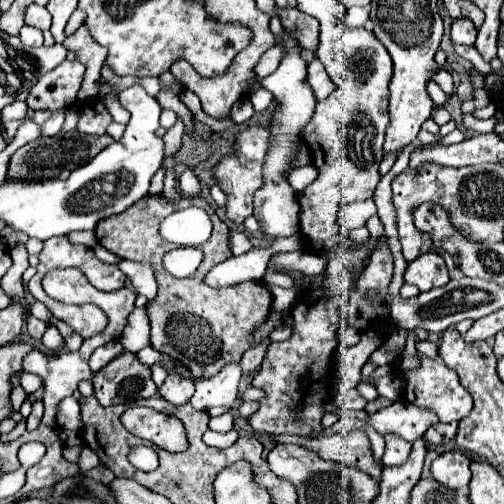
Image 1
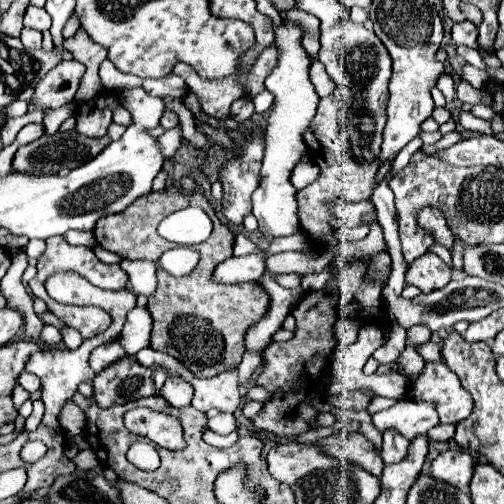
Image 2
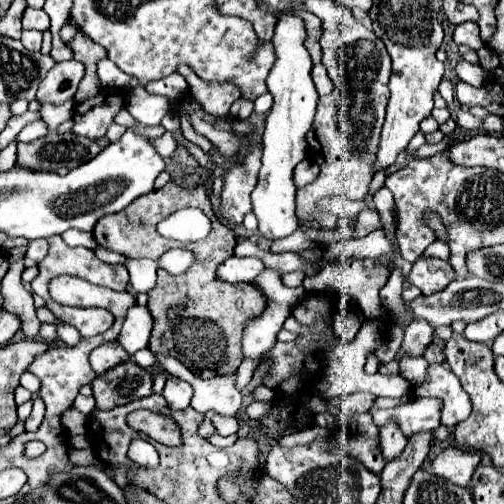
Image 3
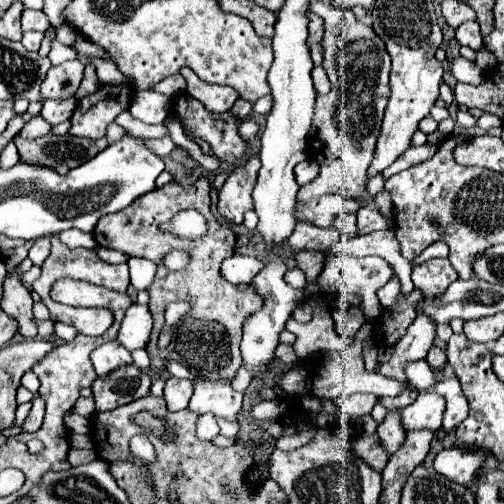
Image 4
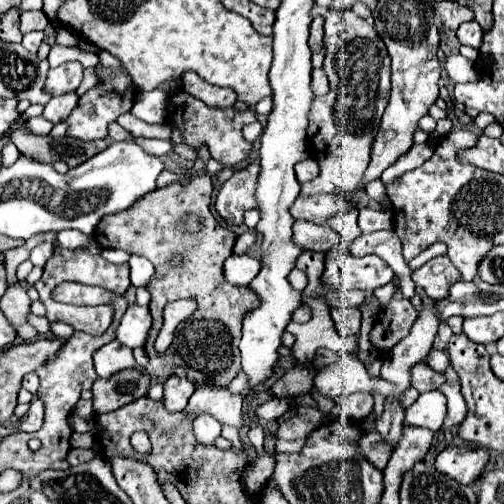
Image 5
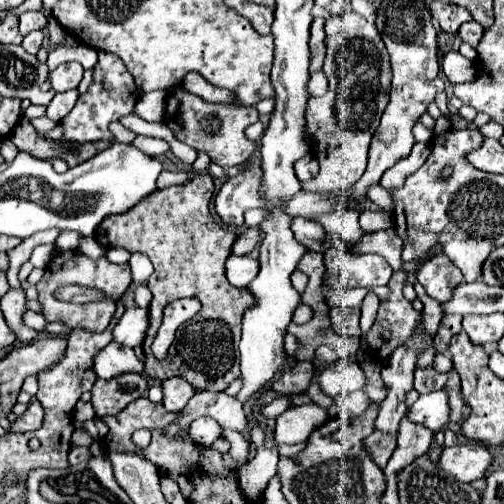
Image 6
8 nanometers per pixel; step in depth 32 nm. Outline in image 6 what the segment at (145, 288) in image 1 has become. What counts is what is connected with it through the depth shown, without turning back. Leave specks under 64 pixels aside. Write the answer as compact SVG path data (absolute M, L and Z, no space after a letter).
M132 254L132 258L130 258L128 264L132 268L132 282L134 284L146 284L148 278L150 278L150 274L154 272L152 262L144 254Z

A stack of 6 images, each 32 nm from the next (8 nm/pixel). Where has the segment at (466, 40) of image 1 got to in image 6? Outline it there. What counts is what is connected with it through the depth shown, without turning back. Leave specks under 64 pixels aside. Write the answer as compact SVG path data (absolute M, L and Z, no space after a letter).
M470 20L470 22L462 24L462 26L460 26L460 30L458 30L460 40L462 40L462 42L466 42L466 44L470 44L472 48L476 48L476 46L480 44L482 34L484 34L484 28L482 28L476 20Z

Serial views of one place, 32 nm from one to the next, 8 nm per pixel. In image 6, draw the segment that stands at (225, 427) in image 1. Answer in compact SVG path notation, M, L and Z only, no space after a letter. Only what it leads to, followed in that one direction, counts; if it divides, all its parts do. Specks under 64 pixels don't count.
M224 428L224 430L222 430L222 436L232 444L230 454L232 454L240 464L248 462L248 450L250 450L250 444L244 440L244 436L242 436L242 434L240 434L240 432L236 432L236 430Z

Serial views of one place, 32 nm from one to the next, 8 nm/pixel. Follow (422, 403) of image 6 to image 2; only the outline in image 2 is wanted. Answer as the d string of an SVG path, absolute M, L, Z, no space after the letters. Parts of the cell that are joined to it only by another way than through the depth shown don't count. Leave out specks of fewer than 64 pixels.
M402 400L400 404L394 404L392 408L380 410L372 414L372 424L380 430L396 430L408 440L414 440L416 436L428 432L432 426L438 424L436 410L432 404L416 404L412 400Z

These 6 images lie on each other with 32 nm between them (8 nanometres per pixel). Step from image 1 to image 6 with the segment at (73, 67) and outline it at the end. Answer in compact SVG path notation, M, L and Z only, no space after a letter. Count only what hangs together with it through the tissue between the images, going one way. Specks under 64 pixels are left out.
M78 62L60 64L56 70L52 70L48 74L50 90L54 90L56 94L60 94L60 92L68 92L68 90L78 88L78 84L82 80L82 72L84 72L84 68Z

